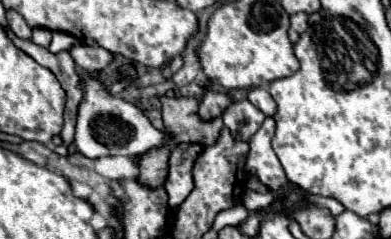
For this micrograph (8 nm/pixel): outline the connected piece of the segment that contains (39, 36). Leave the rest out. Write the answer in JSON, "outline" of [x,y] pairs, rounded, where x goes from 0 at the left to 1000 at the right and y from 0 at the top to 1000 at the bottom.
{"outline":[[[84,121],[84,155],[79,172],[90,188],[105,188],[105,197],[125,197],[133,163],[133,130],[120,130],[120,121]]]}

